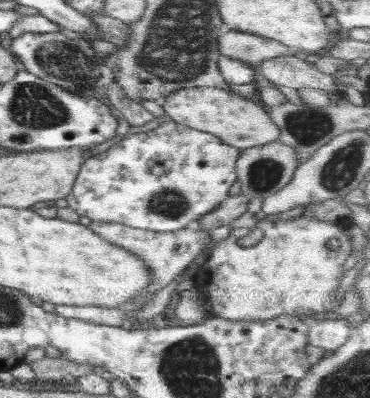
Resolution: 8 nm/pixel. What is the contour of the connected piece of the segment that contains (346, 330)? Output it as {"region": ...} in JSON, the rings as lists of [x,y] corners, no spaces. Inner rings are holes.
{"region":[[[334,318],[311,321],[307,332],[307,343],[334,352],[348,341],[354,321]]]}

